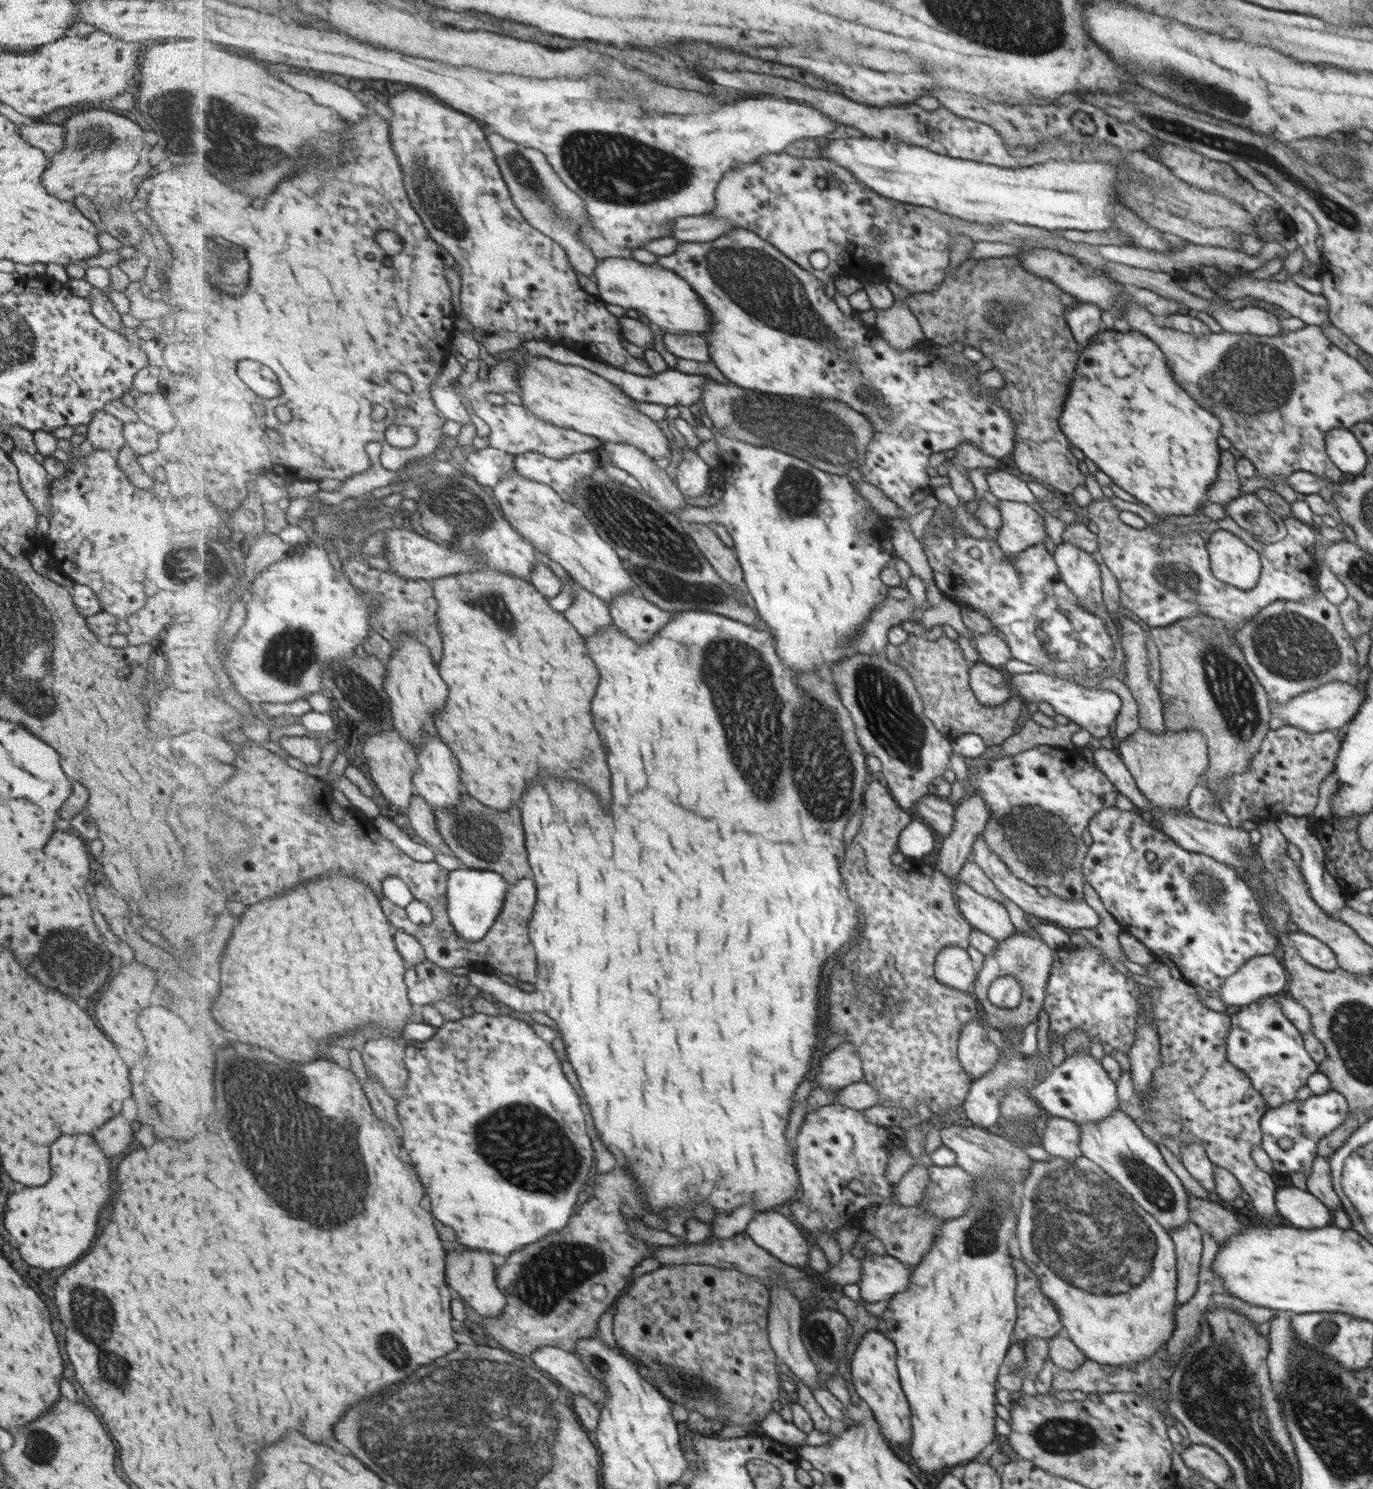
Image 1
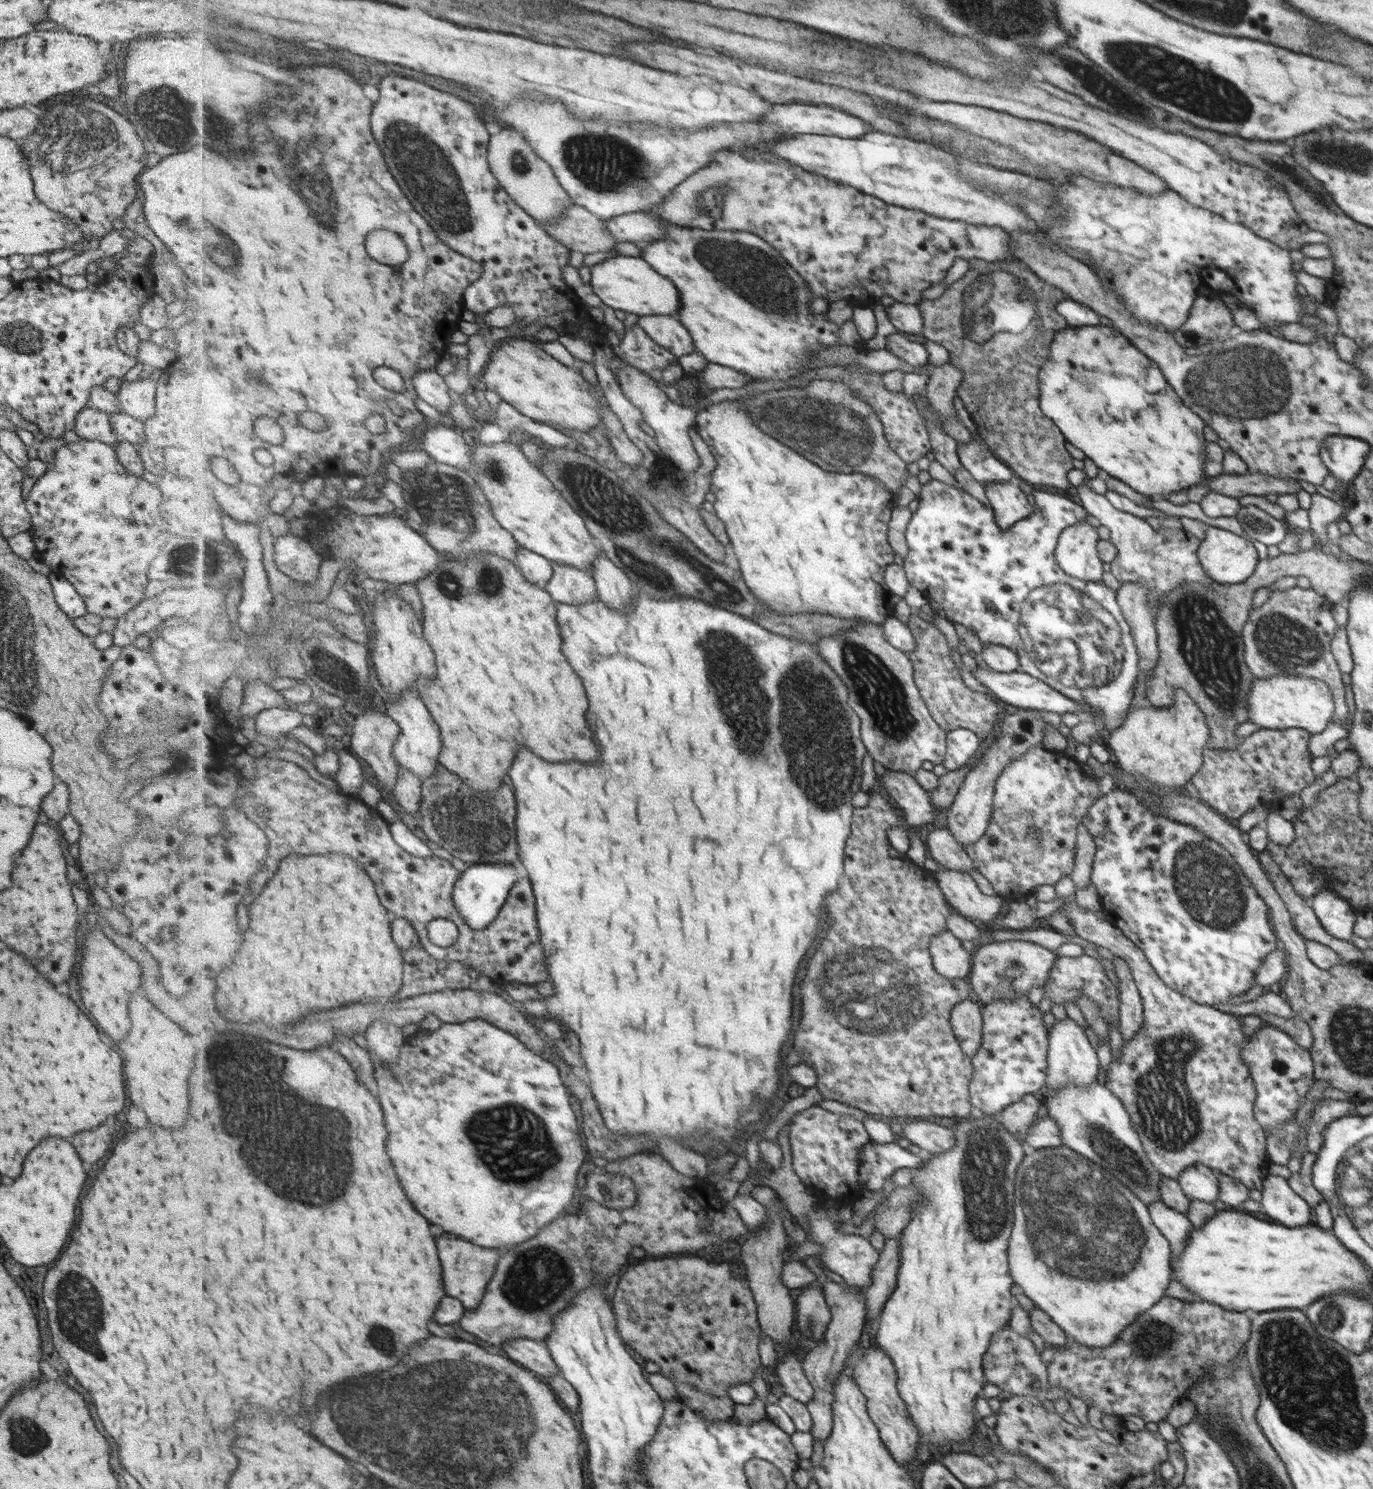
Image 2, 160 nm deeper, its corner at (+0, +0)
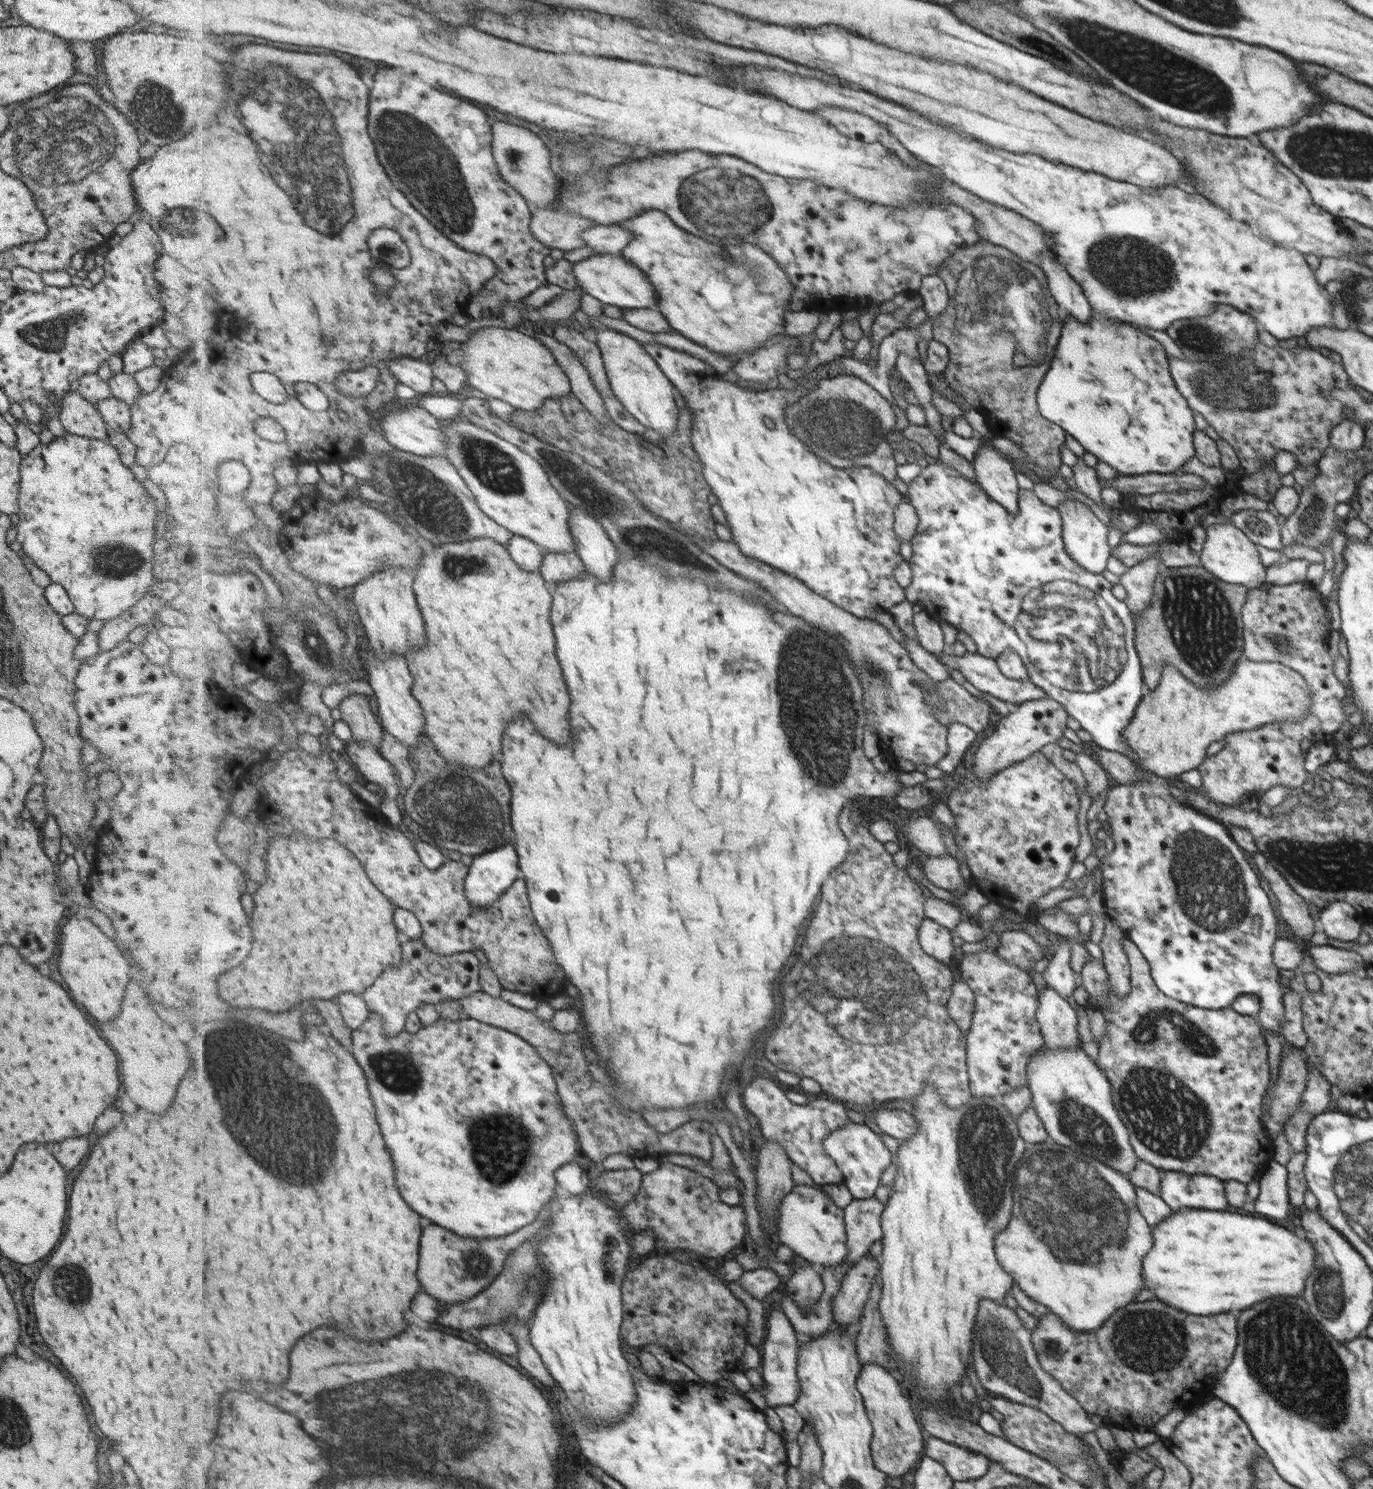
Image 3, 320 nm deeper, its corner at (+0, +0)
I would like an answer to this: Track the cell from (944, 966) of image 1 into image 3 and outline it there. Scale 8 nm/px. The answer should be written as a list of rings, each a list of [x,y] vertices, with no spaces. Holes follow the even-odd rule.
[[[925,918],[921,922],[918,931],[920,947],[935,960],[941,961],[944,965],[949,964],[960,956],[958,950],[951,943],[951,932],[943,926]]]

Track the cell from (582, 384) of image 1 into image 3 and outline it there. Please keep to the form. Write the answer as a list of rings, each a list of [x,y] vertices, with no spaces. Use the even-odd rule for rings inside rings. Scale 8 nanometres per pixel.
[[[481,327],[470,331],[470,339],[460,344],[457,350],[447,357],[447,361],[453,366],[461,366],[467,371],[468,381],[473,388],[486,396],[498,398],[511,404],[515,410],[538,411],[545,402],[556,401],[559,397],[573,396],[573,388],[565,370],[561,368],[556,356],[540,340],[527,334],[522,334],[514,329],[501,327]]]

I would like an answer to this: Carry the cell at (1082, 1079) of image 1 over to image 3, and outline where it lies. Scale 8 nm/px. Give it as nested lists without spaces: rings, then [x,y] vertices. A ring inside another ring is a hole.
[[[1050,987],[1037,992],[1036,1019],[1044,1037],[1044,1047],[1052,1051],[1080,1047],[1075,1031],[1075,1011]]]

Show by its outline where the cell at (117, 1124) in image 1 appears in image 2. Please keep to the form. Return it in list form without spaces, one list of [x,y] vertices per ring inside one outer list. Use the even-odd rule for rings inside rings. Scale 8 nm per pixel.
[[[97,1126],[95,1130],[89,1132],[79,1132],[75,1134],[69,1144],[75,1148],[79,1160],[83,1162],[97,1162],[103,1158],[111,1146],[111,1136],[105,1126]]]

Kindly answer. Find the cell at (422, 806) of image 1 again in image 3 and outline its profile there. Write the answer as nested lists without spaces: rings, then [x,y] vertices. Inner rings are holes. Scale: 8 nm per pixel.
[[[385,730],[379,749],[382,755],[389,760],[389,762],[392,762],[393,766],[398,770],[398,776],[402,780],[403,789],[411,788],[416,782],[416,774],[410,763],[411,752],[409,752],[408,748],[403,744],[403,741],[395,738],[395,736]]]

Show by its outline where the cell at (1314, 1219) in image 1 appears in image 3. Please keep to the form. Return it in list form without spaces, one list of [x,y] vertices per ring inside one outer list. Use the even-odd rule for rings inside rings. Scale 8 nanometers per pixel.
[[[1271,1159],[1265,1172],[1258,1176],[1258,1186],[1257,1197],[1252,1200],[1254,1211],[1267,1218],[1285,1218],[1292,1208],[1288,1199],[1286,1168]]]

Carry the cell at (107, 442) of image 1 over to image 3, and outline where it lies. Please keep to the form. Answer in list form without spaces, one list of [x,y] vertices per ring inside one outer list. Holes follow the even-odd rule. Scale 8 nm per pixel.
[[[75,391],[67,392],[61,398],[58,418],[69,434],[95,440],[106,440],[106,427],[100,413]]]

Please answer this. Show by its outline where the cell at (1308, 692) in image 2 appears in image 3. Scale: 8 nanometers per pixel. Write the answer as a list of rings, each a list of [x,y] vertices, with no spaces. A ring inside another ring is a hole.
[[[1247,658],[1237,660],[1233,666],[1233,676],[1228,676],[1214,687],[1202,689],[1183,676],[1177,668],[1165,666],[1160,672],[1160,680],[1155,689],[1140,699],[1135,707],[1129,724],[1122,730],[1124,743],[1135,753],[1135,763],[1161,778],[1179,776],[1181,772],[1196,769],[1205,756],[1205,748],[1221,740],[1224,735],[1246,731],[1269,723],[1298,721],[1310,709],[1308,699],[1310,690],[1307,683],[1297,672],[1275,662],[1253,662]]]

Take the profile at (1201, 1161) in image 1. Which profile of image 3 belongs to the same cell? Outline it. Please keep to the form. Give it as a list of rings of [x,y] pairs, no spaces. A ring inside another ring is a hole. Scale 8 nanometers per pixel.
[[[1162,1169],[1159,1194],[1173,1211],[1180,1206],[1209,1211],[1224,1211],[1229,1206],[1224,1181],[1205,1174],[1185,1174]]]

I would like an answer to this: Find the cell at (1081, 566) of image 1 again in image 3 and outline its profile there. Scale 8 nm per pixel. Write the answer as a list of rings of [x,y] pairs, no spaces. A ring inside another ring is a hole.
[[[1065,499],[1059,501],[1056,507],[1062,523],[1062,541],[1064,550],[1074,560],[1075,564],[1086,571],[1100,574],[1105,570],[1105,562],[1109,558],[1109,544],[1107,544],[1107,526],[1093,516],[1093,512],[1080,501]]]

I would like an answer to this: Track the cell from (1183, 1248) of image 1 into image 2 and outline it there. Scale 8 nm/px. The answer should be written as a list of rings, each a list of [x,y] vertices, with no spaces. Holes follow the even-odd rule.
[[[1161,1201],[1149,1203],[1148,1215],[1152,1223],[1171,1242],[1173,1254],[1181,1252],[1181,1248],[1186,1246],[1186,1238],[1192,1226],[1185,1214],[1169,1208]]]

